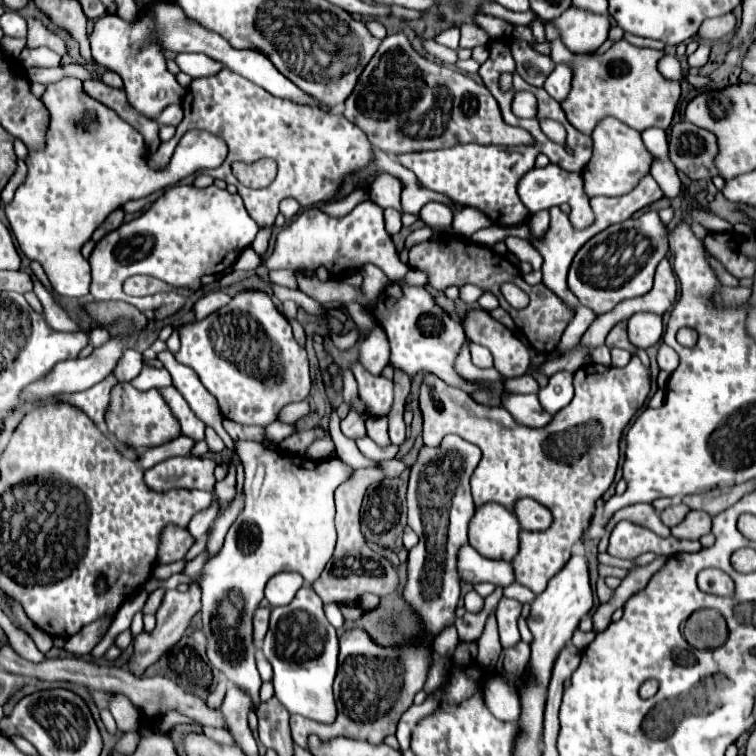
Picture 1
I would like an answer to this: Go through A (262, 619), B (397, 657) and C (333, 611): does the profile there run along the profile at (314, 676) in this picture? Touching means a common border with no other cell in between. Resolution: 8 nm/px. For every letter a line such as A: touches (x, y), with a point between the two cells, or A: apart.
A: touches (268, 628)
B: touches (333, 694)
C: touches (328, 619)

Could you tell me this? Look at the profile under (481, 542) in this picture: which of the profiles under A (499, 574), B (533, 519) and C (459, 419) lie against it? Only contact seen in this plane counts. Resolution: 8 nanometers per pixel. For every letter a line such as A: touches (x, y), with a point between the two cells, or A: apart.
A: touches (487, 557)
B: touches (518, 519)
C: touches (496, 503)

